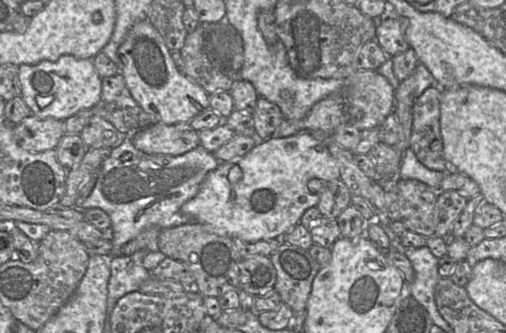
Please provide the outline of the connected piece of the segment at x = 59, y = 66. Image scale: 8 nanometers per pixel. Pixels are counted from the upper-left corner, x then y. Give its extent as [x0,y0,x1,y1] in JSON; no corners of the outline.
[18,54,102,120]

